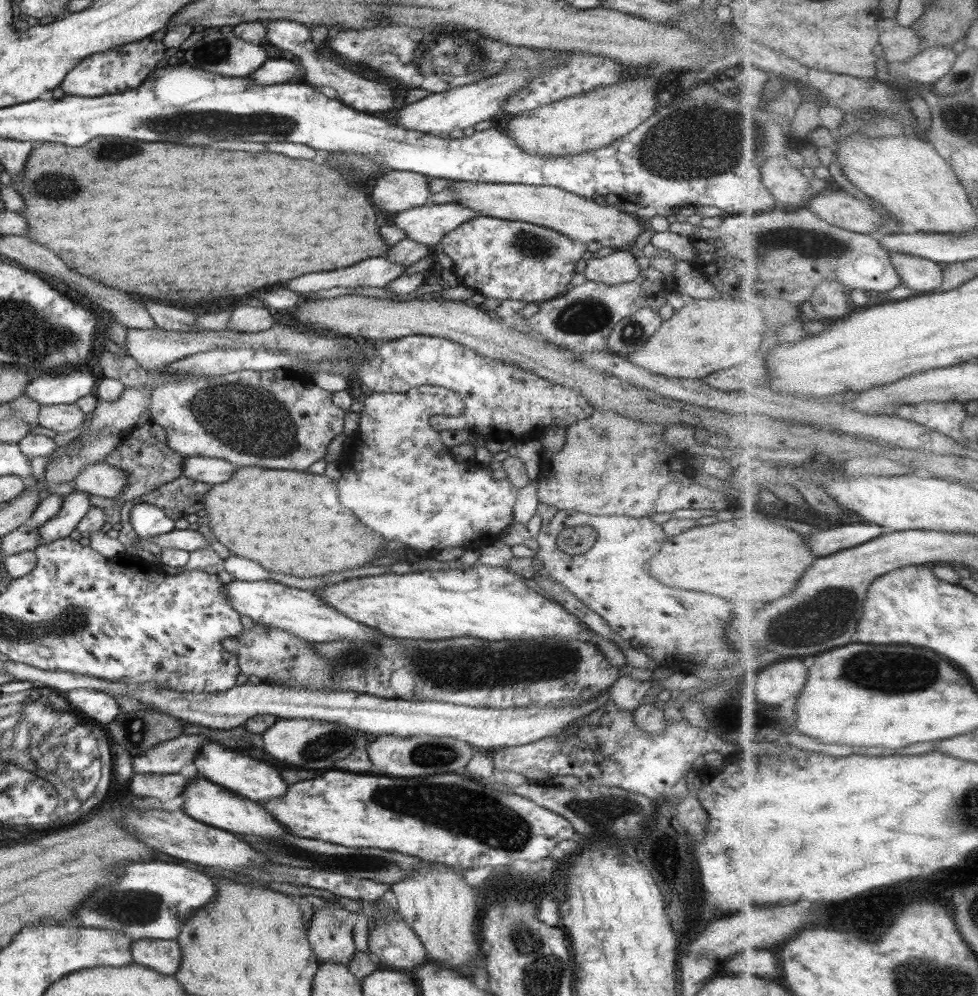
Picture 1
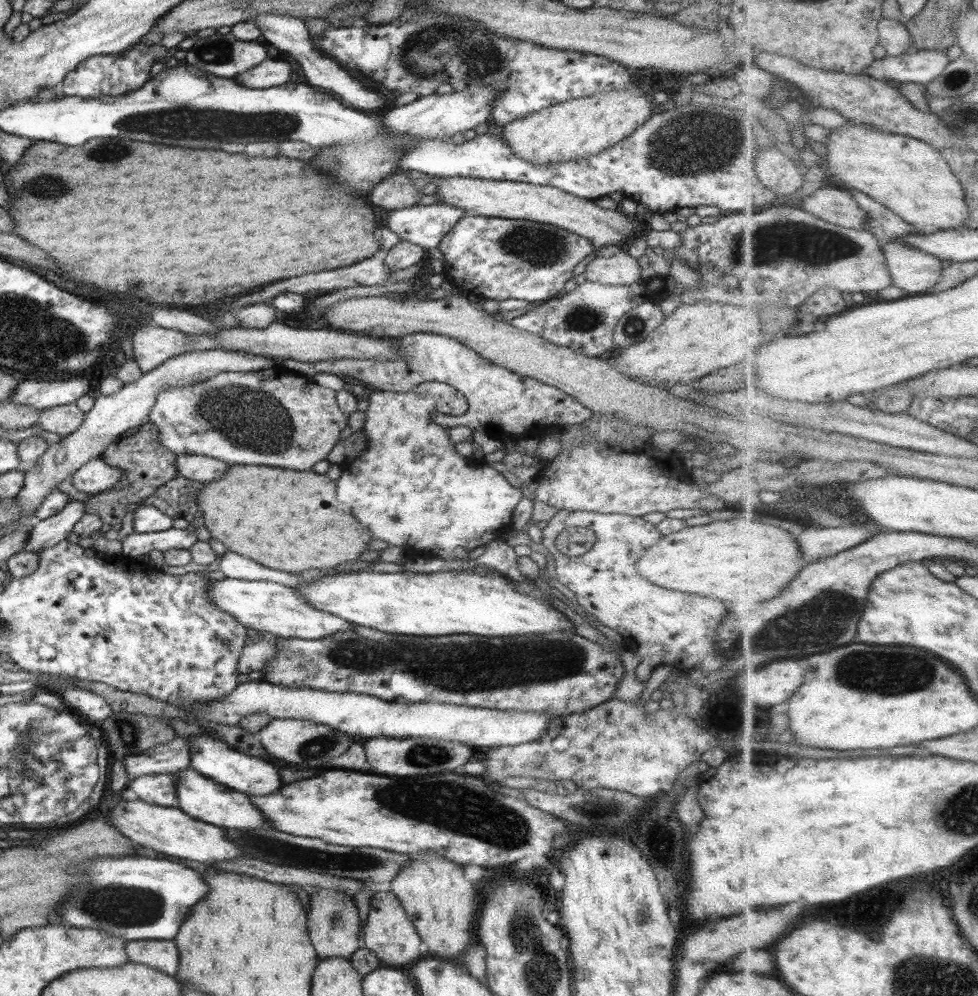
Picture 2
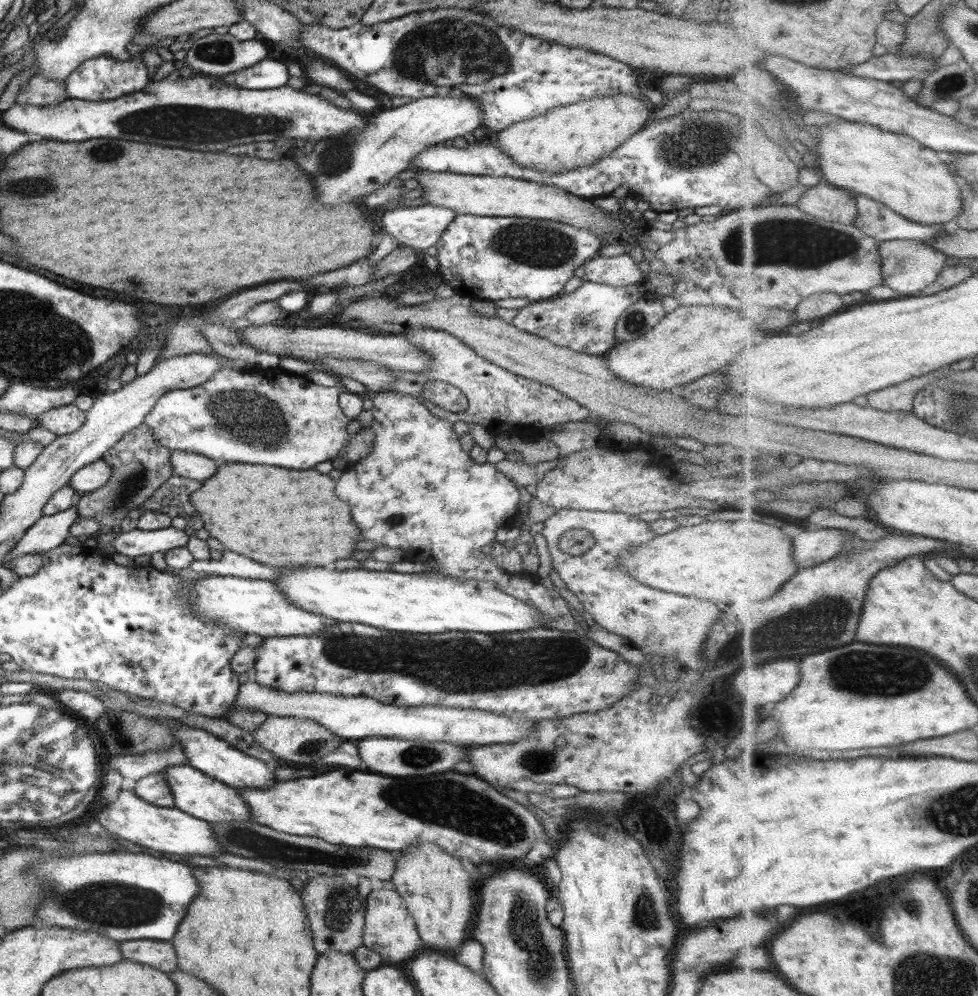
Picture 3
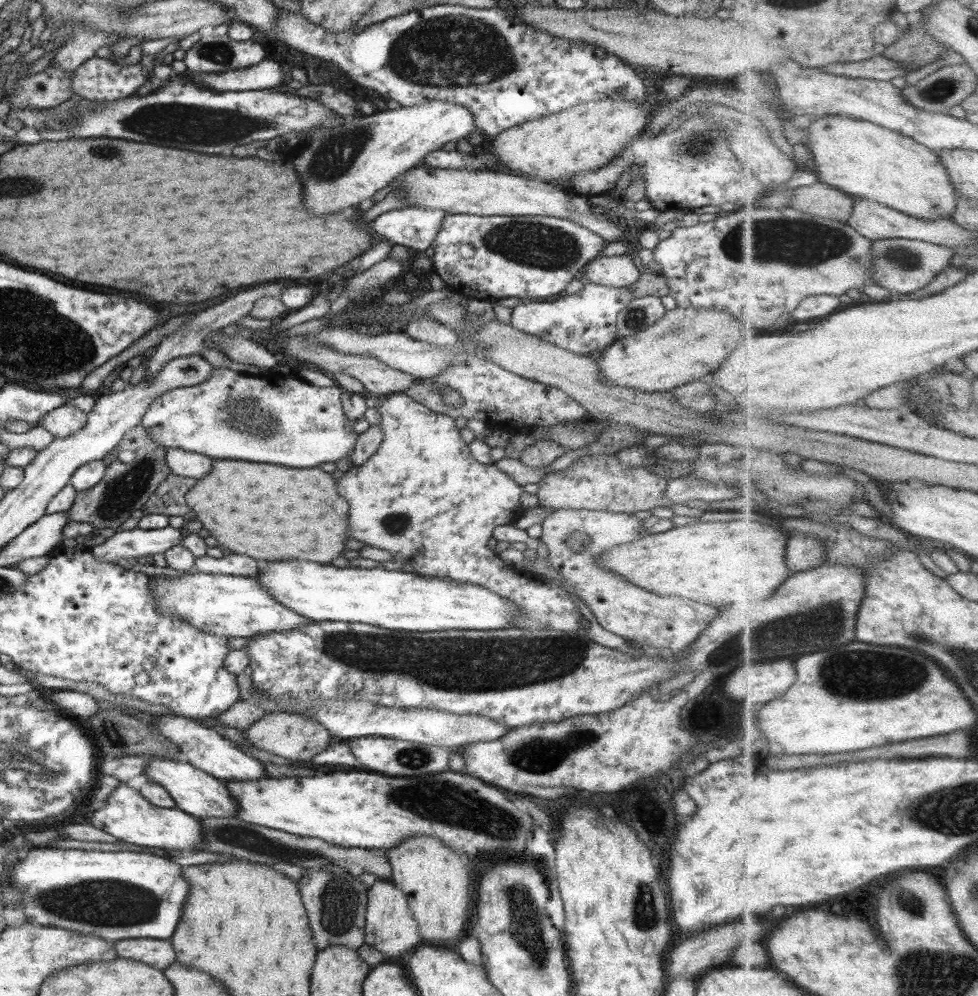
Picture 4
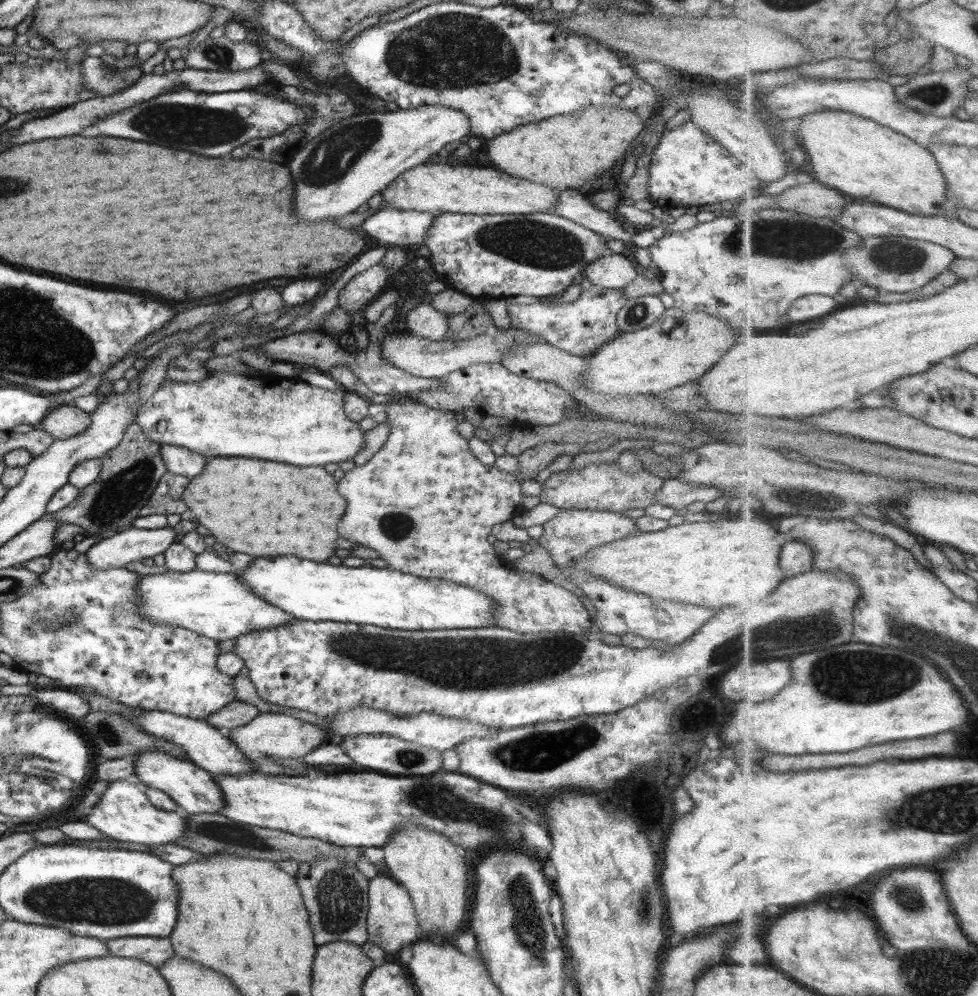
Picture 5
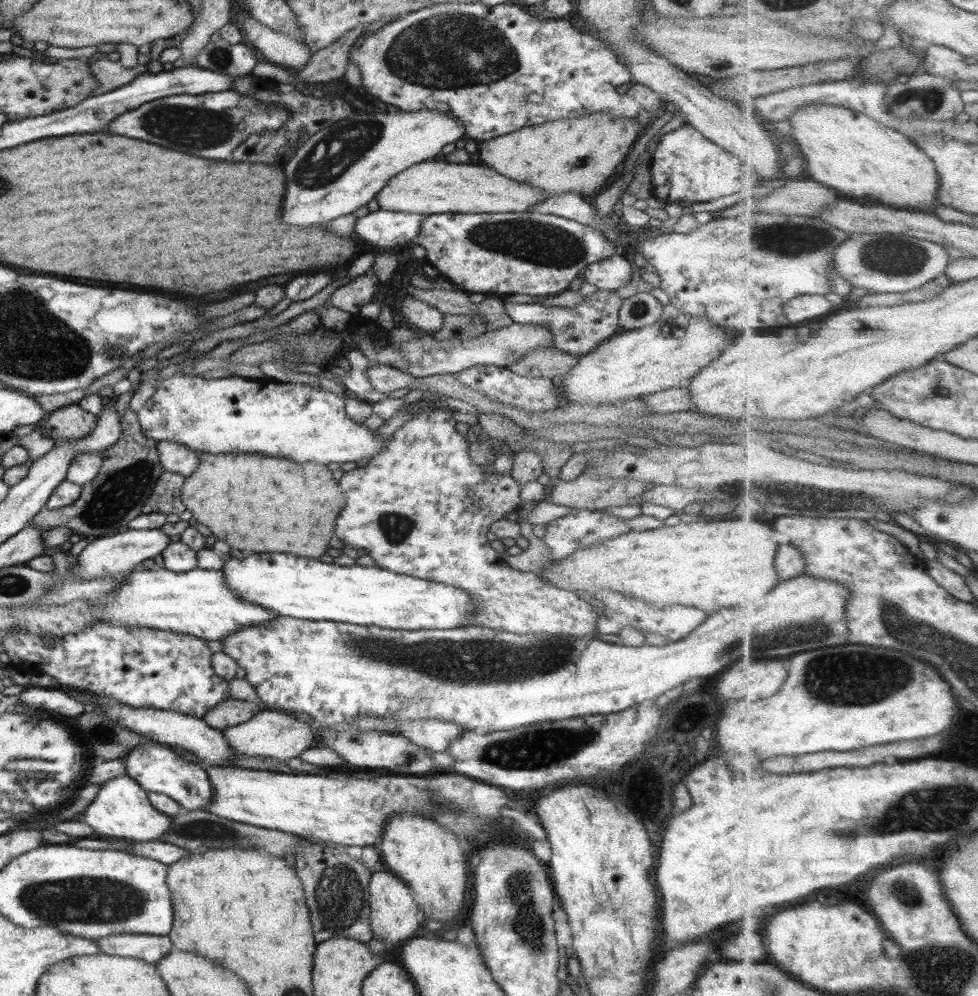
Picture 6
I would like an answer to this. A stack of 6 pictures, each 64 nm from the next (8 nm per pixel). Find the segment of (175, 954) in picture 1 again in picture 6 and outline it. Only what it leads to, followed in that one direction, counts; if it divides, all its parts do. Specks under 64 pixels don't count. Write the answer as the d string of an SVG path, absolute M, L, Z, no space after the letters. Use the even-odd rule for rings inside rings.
M110 934L94 941L104 954L137 958L153 965L168 956L175 948L168 935Z

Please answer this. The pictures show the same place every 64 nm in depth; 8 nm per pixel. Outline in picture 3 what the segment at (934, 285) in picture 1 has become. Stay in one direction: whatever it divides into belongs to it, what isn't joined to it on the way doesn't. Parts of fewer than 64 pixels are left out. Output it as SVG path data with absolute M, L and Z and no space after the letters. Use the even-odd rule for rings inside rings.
M886 240L880 242L880 253L884 257L884 279L886 285L902 292L902 294L920 294L930 284L934 284L940 278L944 269L948 266L948 254L938 250L930 242L922 240Z

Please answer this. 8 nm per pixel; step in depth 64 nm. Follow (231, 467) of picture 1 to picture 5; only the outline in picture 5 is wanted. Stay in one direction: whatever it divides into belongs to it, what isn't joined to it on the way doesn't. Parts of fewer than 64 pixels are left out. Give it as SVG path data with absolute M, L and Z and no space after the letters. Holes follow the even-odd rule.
M162 444L160 454L168 471L186 478L196 478L206 468L206 456L174 444Z

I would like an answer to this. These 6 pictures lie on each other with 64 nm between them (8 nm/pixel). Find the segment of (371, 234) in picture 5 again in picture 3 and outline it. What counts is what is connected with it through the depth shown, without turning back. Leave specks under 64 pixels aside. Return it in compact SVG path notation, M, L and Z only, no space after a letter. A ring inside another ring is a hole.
M432 205L412 206L412 207L395 207L396 210L388 210L382 216L382 227L377 228L378 234L382 231L392 234L400 245L410 246L425 253L427 248L434 246L448 224L456 218L454 210L440 208Z

